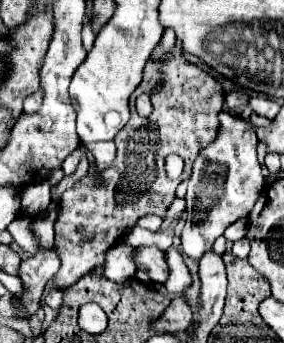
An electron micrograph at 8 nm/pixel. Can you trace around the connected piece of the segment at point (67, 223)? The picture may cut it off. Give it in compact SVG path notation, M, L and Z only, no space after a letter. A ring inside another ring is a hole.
M176 44L176 50L172 52L172 58L168 58L168 62L148 62L144 66L144 78L130 98L130 122L114 138L118 148L116 160L104 172L98 172L98 168L92 164L88 176L62 194L60 214L56 220L56 248L46 248L40 254L24 260L20 266L20 280L24 282L26 292L18 294L18 298L24 302L26 310L34 314L40 308L44 286L54 274L60 290L72 286L80 276L92 272L96 266L102 266L106 250L114 246L116 240L126 236L138 218L146 214L164 218L176 198L176 186L184 178L190 178L196 156L200 156L200 152L216 140L216 134L220 130L218 112L222 110L224 100L228 108L238 108L246 104L248 98L250 96L246 92L228 92L224 96L222 86L216 78L200 70L196 64L190 64L182 56L180 44ZM158 82L162 82L162 90L154 92L154 86ZM142 92L150 94L154 106L150 116L138 116L136 112L134 102ZM164 118L170 118L170 122L164 122ZM168 154L178 154L184 160L184 172L176 180L166 178L164 160ZM98 180L104 180L104 186L98 186Z

